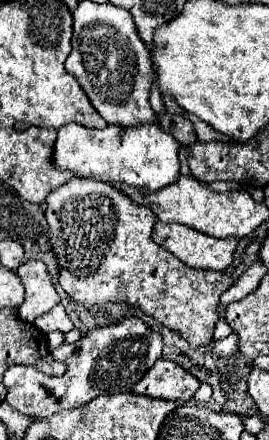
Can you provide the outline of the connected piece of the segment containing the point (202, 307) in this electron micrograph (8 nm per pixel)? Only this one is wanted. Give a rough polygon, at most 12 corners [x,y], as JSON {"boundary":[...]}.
{"boundary":[[95,179],[47,197],[59,285],[127,303],[195,349],[225,271],[155,245],[149,207]]}

